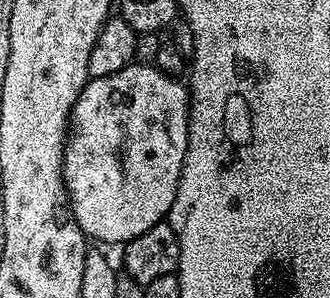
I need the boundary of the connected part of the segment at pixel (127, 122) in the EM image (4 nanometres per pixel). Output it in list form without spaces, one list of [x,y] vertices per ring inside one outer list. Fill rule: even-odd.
[[[133,61],[128,66],[118,69],[118,73],[110,73],[106,77],[89,78],[88,84],[82,89],[78,101],[74,105],[70,116],[70,130],[68,142],[64,145],[64,184],[68,190],[68,201],[72,208],[72,215],[78,226],[84,230],[85,236],[105,239],[108,243],[123,245],[134,237],[146,233],[156,223],[167,220],[168,210],[174,205],[174,197],[178,193],[178,181],[182,173],[182,165],[188,148],[188,104],[190,91],[187,86],[180,84],[179,78],[173,77],[150,64]]]

